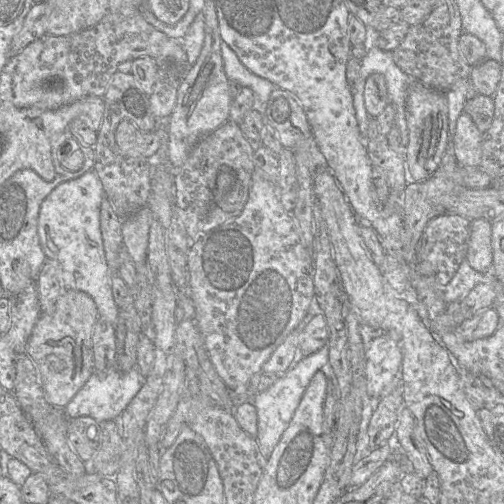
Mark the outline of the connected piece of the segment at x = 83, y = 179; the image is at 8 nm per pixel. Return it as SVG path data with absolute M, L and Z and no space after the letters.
M93 169L79 178L59 184L41 203L38 217L38 236L46 261L55 267L63 290L70 289L87 293L95 302L98 318L115 325L119 308L112 294L111 269L107 264L100 227L100 207L105 196L103 184Z

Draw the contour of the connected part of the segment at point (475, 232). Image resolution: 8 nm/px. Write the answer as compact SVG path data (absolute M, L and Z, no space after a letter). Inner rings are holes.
M475 219L471 223L466 259L476 271L482 273L492 273L492 224L486 219Z

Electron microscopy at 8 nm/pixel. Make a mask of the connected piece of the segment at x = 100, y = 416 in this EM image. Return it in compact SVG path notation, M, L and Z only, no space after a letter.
M116 367L104 373L93 372L87 382L63 409L68 418L89 416L98 423L118 418L135 395L139 392L144 377L137 367L121 371Z

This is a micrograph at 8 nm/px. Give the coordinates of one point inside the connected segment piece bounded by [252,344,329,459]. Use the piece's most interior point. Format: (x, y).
(275, 406)

